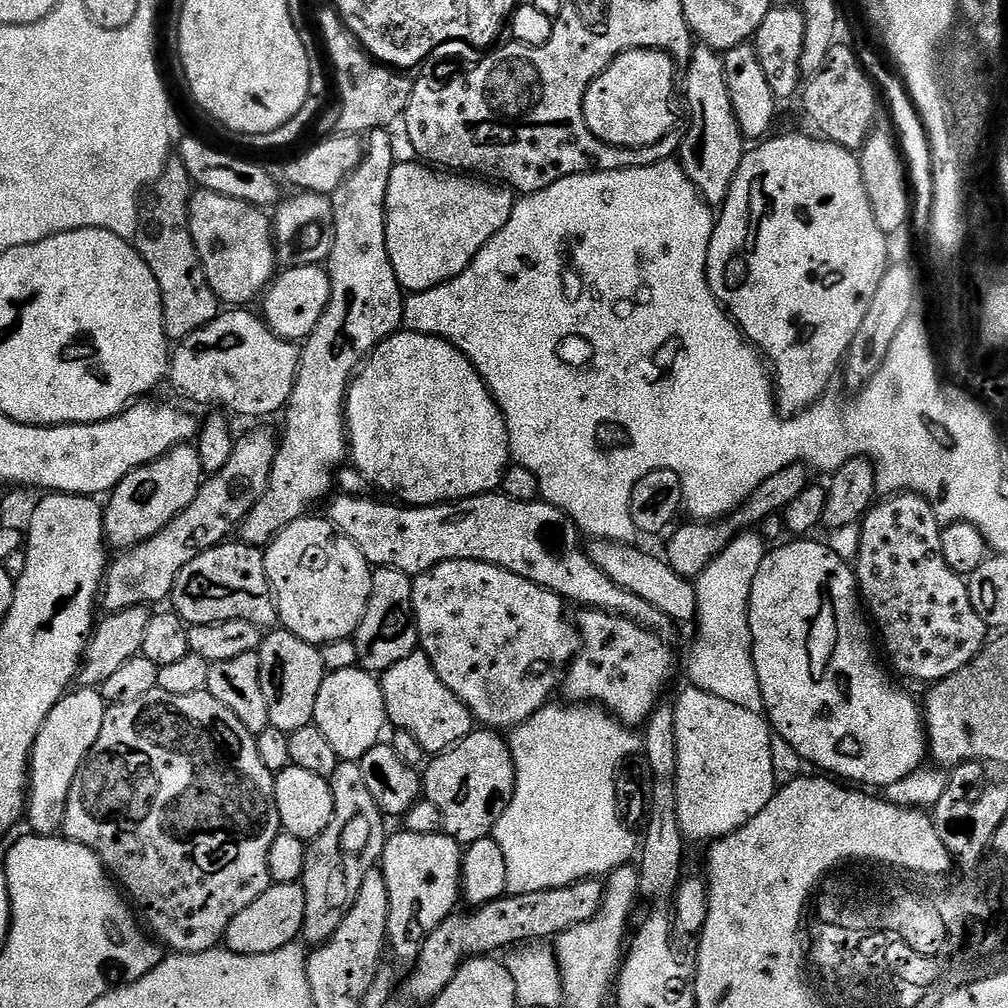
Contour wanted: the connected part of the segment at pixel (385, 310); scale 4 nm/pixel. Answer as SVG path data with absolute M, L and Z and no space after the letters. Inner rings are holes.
M376 128L367 133L364 144L364 156L360 165L344 177L344 180L330 194L332 202L332 253L326 261L326 271L330 278L330 302L318 318L318 326L303 341L300 350L300 365L294 382L294 390L286 405L288 417L284 420L284 440L279 445L272 463L270 482L258 498L254 510L240 523L238 536L245 544L253 544L263 549L272 543L272 539L287 524L305 519L308 508L315 506L319 500L327 501L334 488L334 477L349 455L348 425L344 419L344 402L348 398L348 385L356 375L362 361L368 353L373 352L381 340L401 331L404 322L404 302L406 293L401 288L390 262L386 230L388 229L388 191L390 174L398 163L398 156L392 149L389 133Z

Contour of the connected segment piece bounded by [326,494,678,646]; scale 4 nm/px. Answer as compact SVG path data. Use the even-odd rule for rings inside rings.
M364 494L333 495L327 505L329 508L326 516L339 532L346 534L346 538L350 538L354 546L358 546L358 550L362 550L368 563L373 566L397 568L415 578L447 560L486 562L502 570L510 570L510 574L518 574L538 586L549 588L569 605L581 604L579 607L584 610L599 610L621 616L642 626L647 632L654 633L658 638L665 640L669 646L675 645L676 631L678 631L676 621L662 614L662 610L650 606L650 602L638 598L638 594L630 594L630 590L622 590L622 586L606 578L606 574L602 574L602 570L598 570L598 566L594 566L594 562L588 556L585 541L576 523L552 504L543 503L539 499L530 502L514 502L509 496L503 494L489 494L471 496L468 500L450 504L401 506L396 502L383 504L380 500L367 500L366 496Z

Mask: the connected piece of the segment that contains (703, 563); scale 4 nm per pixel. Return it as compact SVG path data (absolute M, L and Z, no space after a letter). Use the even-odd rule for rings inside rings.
M791 464L778 470L778 474L766 478L766 482L762 482L758 486L756 493L742 507L737 508L727 522L691 522L692 524L682 525L680 529L677 527L671 533L673 536L668 540L668 553L666 553L668 564L683 576L689 578L699 576L713 558L721 555L727 549L724 547L731 542L732 532L738 531L739 528L748 528L751 524L752 527L759 526L766 518L770 518L770 514L783 513L784 508L790 506L790 502L794 502L794 498L798 498L798 494L802 494L802 490L809 488L808 475L810 472L805 465Z

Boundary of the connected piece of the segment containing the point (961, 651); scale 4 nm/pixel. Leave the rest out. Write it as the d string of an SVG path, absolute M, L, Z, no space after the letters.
M897 492L873 503L860 524L860 545L854 561L858 595L874 621L875 631L880 631L889 662L909 680L944 680L971 664L990 636L988 624L978 618L978 610L970 602L967 579L950 570L946 558L942 558L941 531L940 520L928 500L913 492Z

